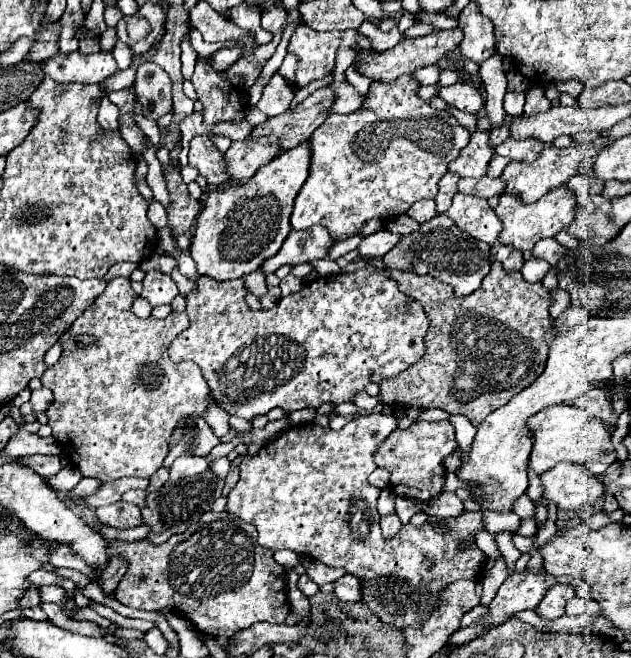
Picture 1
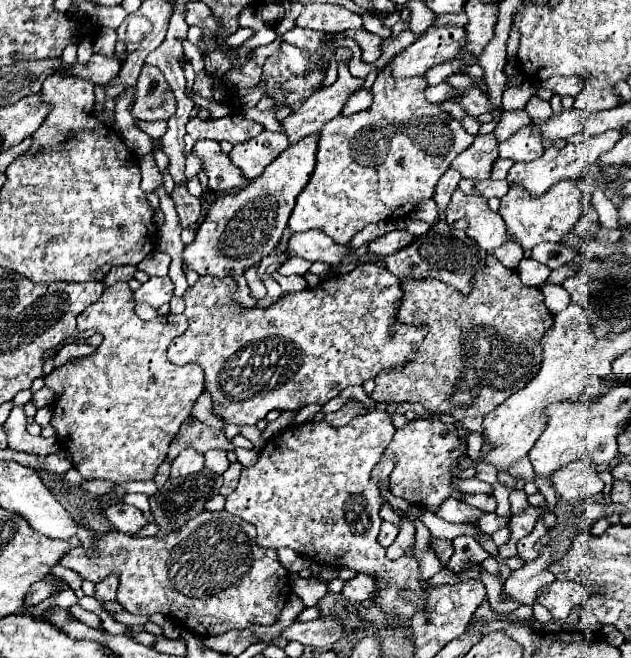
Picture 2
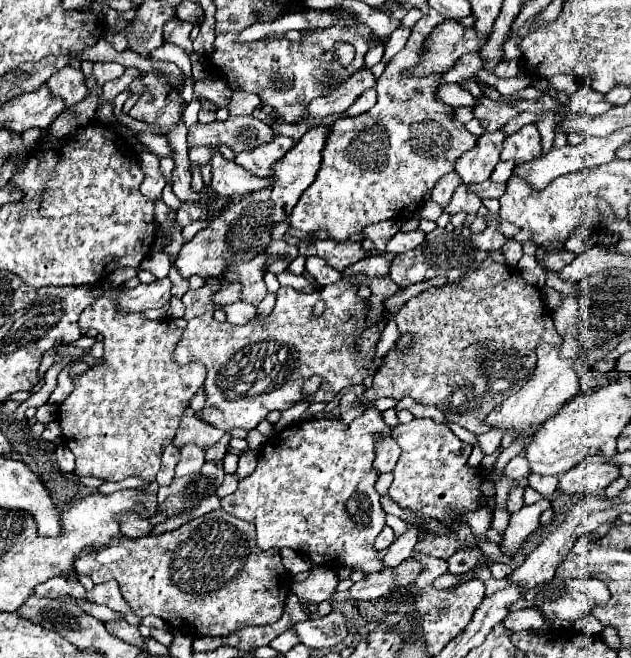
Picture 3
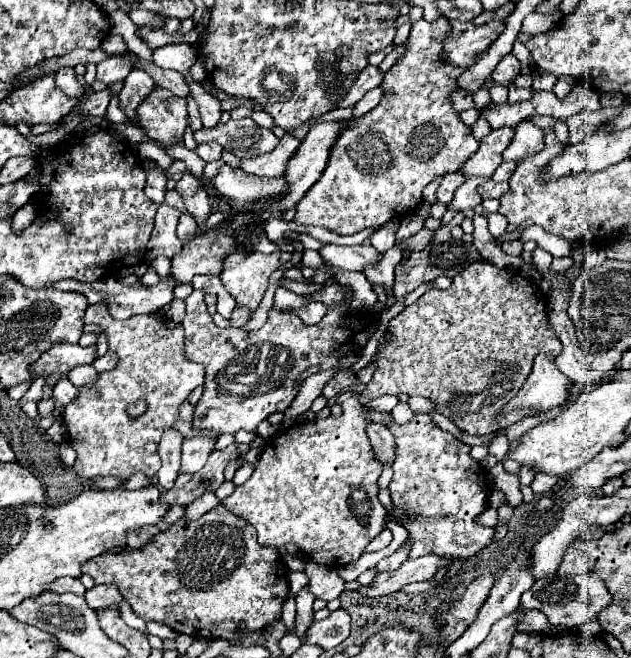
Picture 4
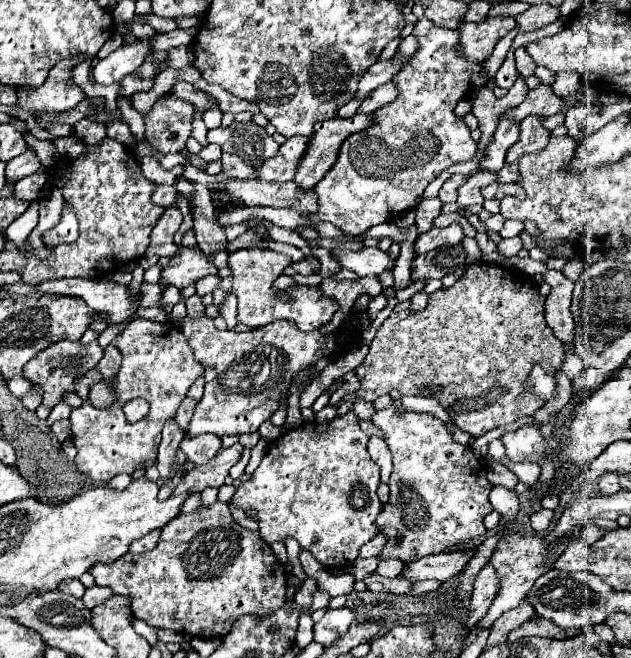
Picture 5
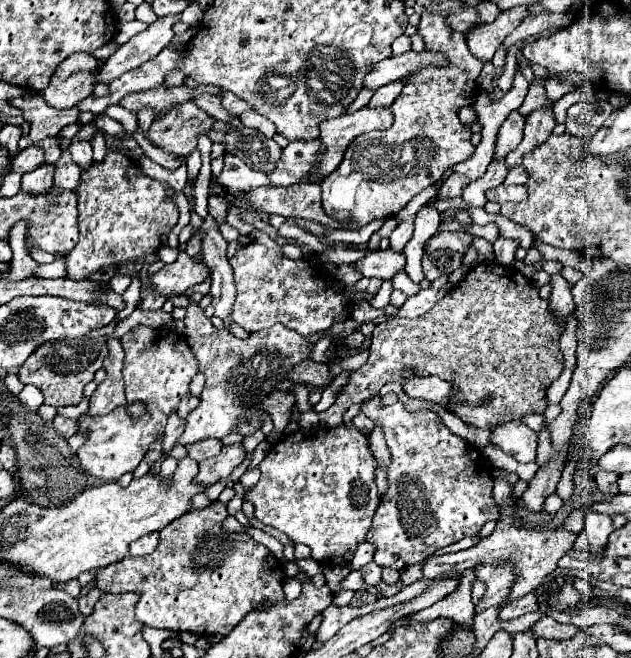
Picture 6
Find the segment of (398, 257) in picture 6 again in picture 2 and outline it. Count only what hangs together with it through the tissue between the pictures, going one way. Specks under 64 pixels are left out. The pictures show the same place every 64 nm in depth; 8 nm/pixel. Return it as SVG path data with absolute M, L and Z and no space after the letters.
M308 230L308 232L294 232L288 240L286 252L288 258L304 258L310 262L326 262L330 266L338 266L340 260L348 254L346 246L336 246L336 242L322 234L322 230Z

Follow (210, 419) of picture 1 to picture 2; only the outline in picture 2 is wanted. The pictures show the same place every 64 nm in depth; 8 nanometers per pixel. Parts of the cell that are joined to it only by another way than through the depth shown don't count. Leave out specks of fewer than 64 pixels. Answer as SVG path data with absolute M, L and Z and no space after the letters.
M204 391L196 401L192 410L192 416L204 424L216 429L225 429L225 422L212 412L212 399L207 391Z

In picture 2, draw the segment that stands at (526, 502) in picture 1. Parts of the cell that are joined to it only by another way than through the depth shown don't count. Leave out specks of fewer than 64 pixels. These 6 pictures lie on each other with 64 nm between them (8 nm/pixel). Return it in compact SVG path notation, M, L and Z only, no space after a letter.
M512 490L510 492L510 508L512 508L512 514L522 514L522 510L530 508L524 490Z

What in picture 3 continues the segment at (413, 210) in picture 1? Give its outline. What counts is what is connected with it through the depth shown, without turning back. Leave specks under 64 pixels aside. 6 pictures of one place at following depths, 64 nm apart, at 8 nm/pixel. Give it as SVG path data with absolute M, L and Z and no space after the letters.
M426 200L426 202L422 204L422 208L418 210L418 216L420 216L422 220L432 220L432 222L436 222L442 212L444 212L444 208L442 208L440 204L434 204L432 200Z

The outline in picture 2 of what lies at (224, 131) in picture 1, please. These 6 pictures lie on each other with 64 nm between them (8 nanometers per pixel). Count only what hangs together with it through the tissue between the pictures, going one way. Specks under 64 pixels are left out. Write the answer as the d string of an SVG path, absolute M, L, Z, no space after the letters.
M230 114L230 116L217 119L217 122L216 120L200 120L196 116L186 124L184 154L186 156L192 150L194 142L200 140L200 136L218 143L228 140L230 144L238 144L238 142L246 142L258 136L262 130L264 130L262 124L246 120L242 114Z

